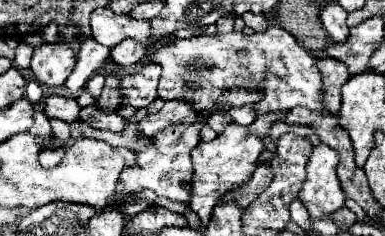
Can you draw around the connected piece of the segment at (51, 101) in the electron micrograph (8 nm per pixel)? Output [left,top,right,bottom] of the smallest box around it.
[42,94,80,122]

